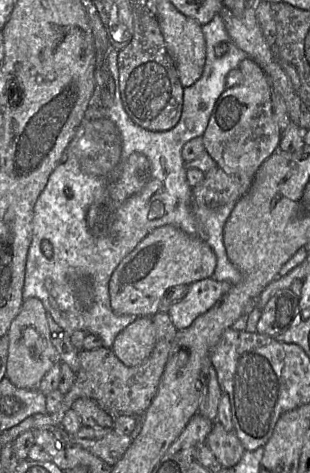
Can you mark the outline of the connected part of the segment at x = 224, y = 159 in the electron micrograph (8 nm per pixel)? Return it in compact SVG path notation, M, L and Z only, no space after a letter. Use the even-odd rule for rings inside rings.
M249 57L240 62L238 69L243 76L242 82L226 88L220 95L202 140L205 150L227 174L255 176L260 166L279 150L281 131L273 111L271 84L265 72Z

